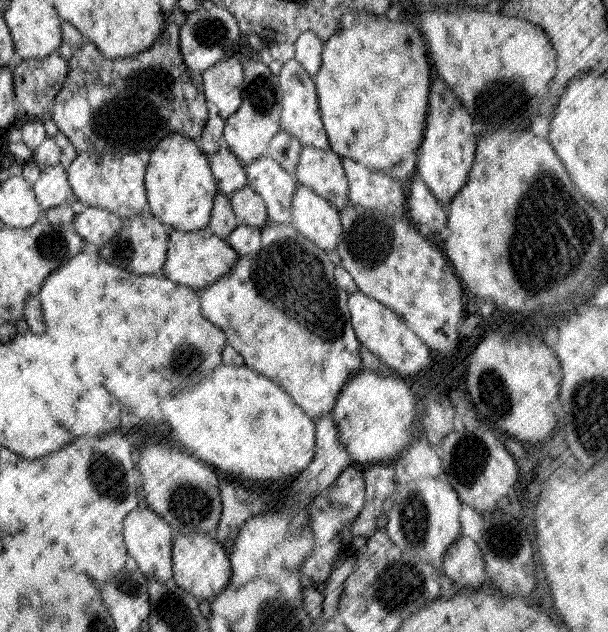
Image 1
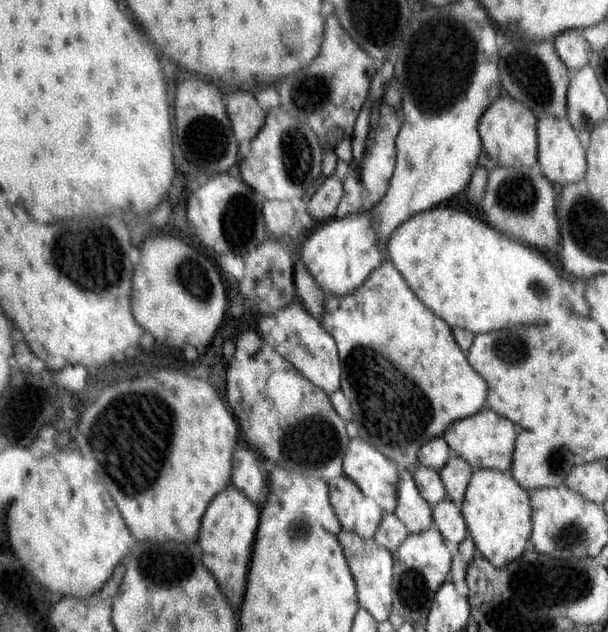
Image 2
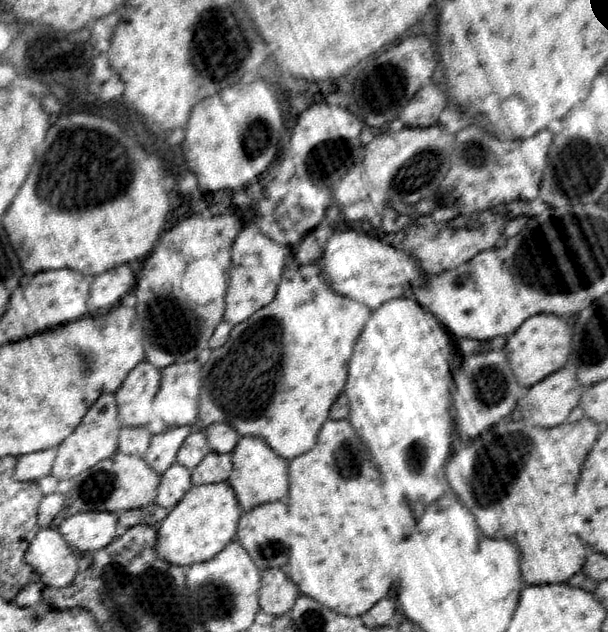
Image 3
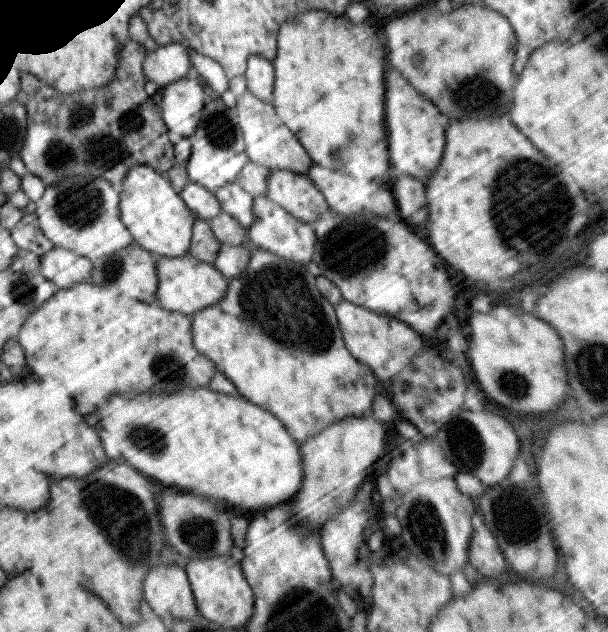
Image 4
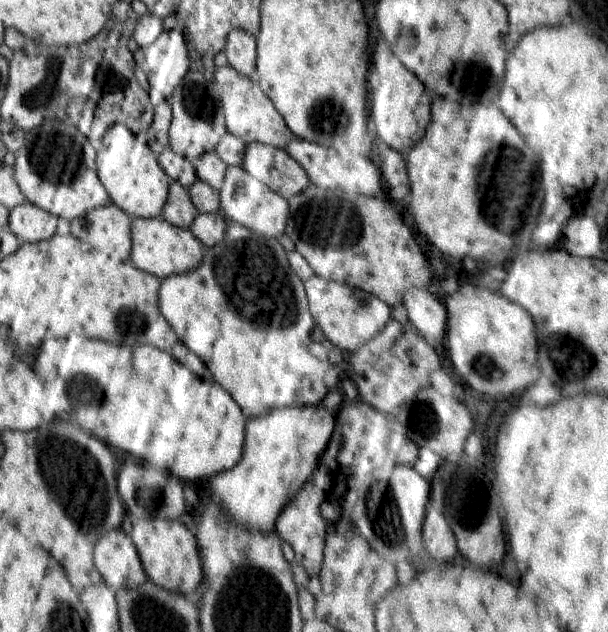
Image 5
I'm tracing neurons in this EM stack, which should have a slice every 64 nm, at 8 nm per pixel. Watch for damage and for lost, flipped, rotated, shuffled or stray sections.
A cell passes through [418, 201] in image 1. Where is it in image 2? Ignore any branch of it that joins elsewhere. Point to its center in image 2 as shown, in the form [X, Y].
[247, 474]

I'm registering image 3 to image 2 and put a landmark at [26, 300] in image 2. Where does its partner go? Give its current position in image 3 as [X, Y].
[157, 8]

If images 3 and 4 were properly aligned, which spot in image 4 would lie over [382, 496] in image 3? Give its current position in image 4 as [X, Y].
[127, 395]

